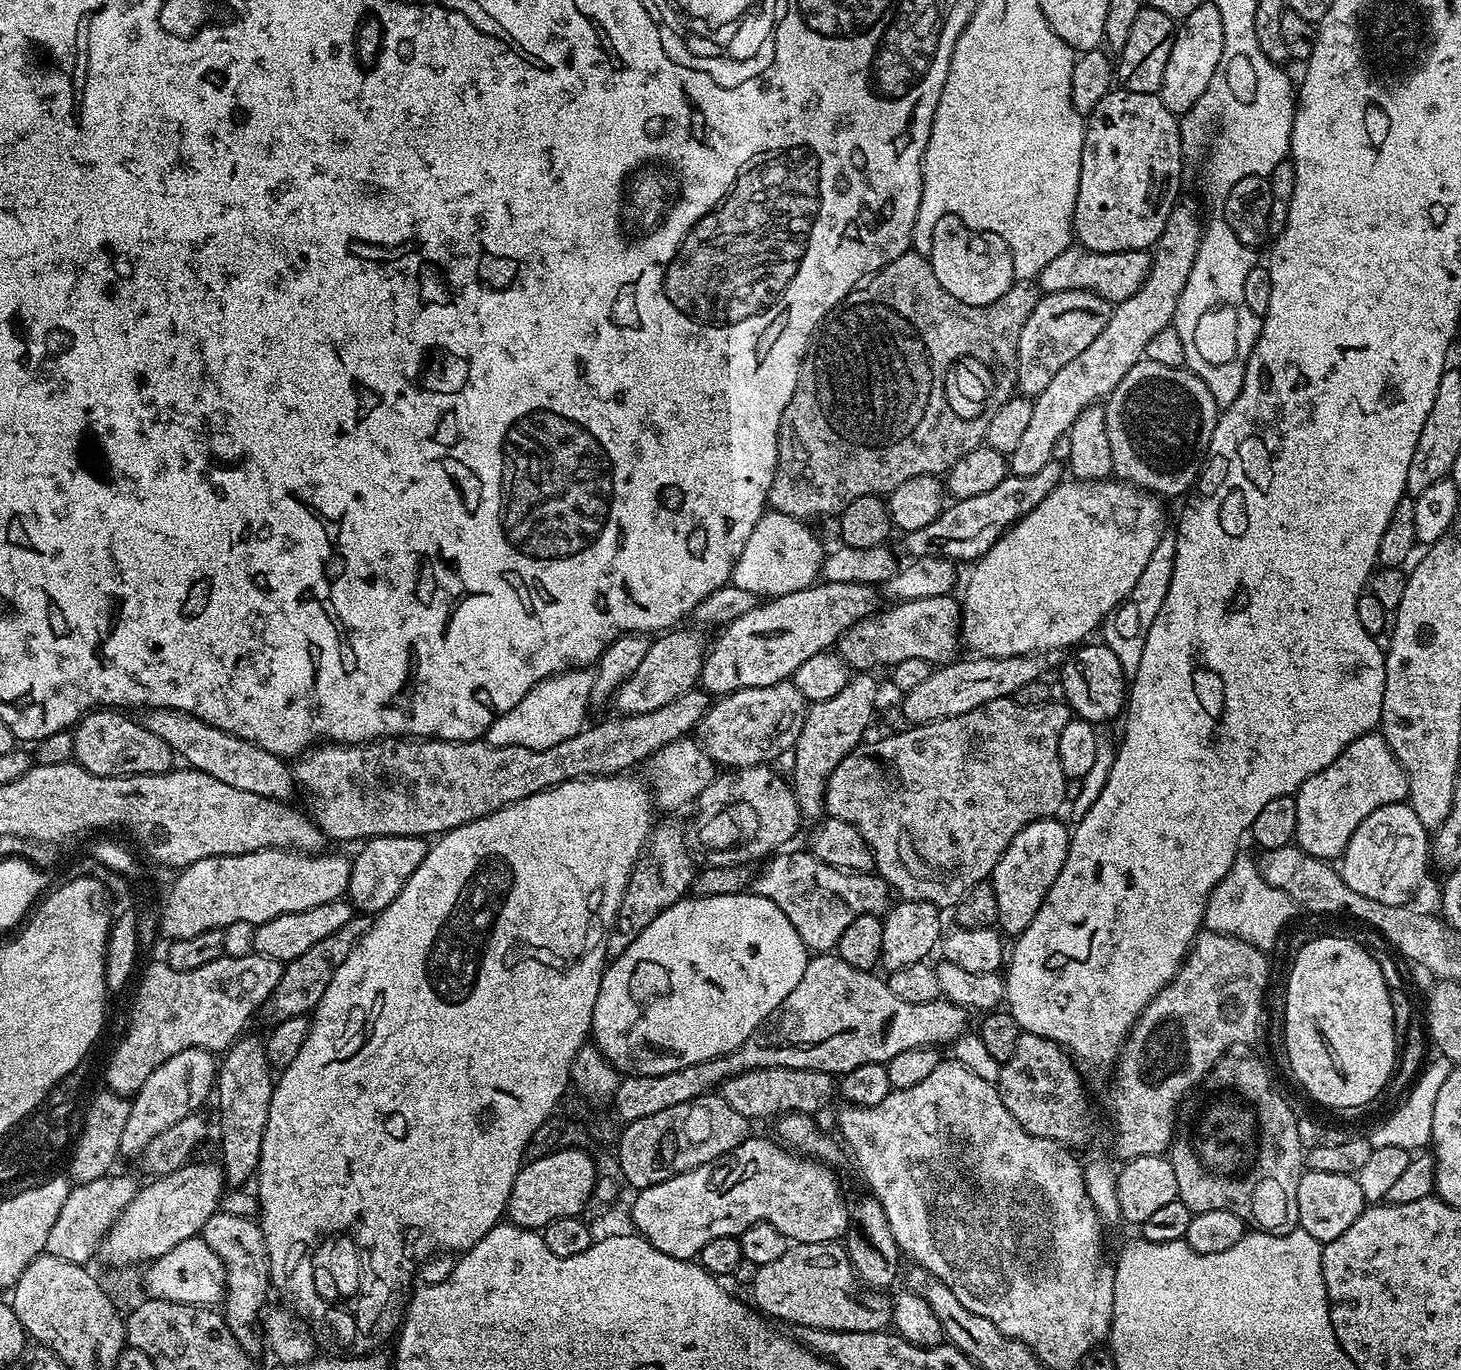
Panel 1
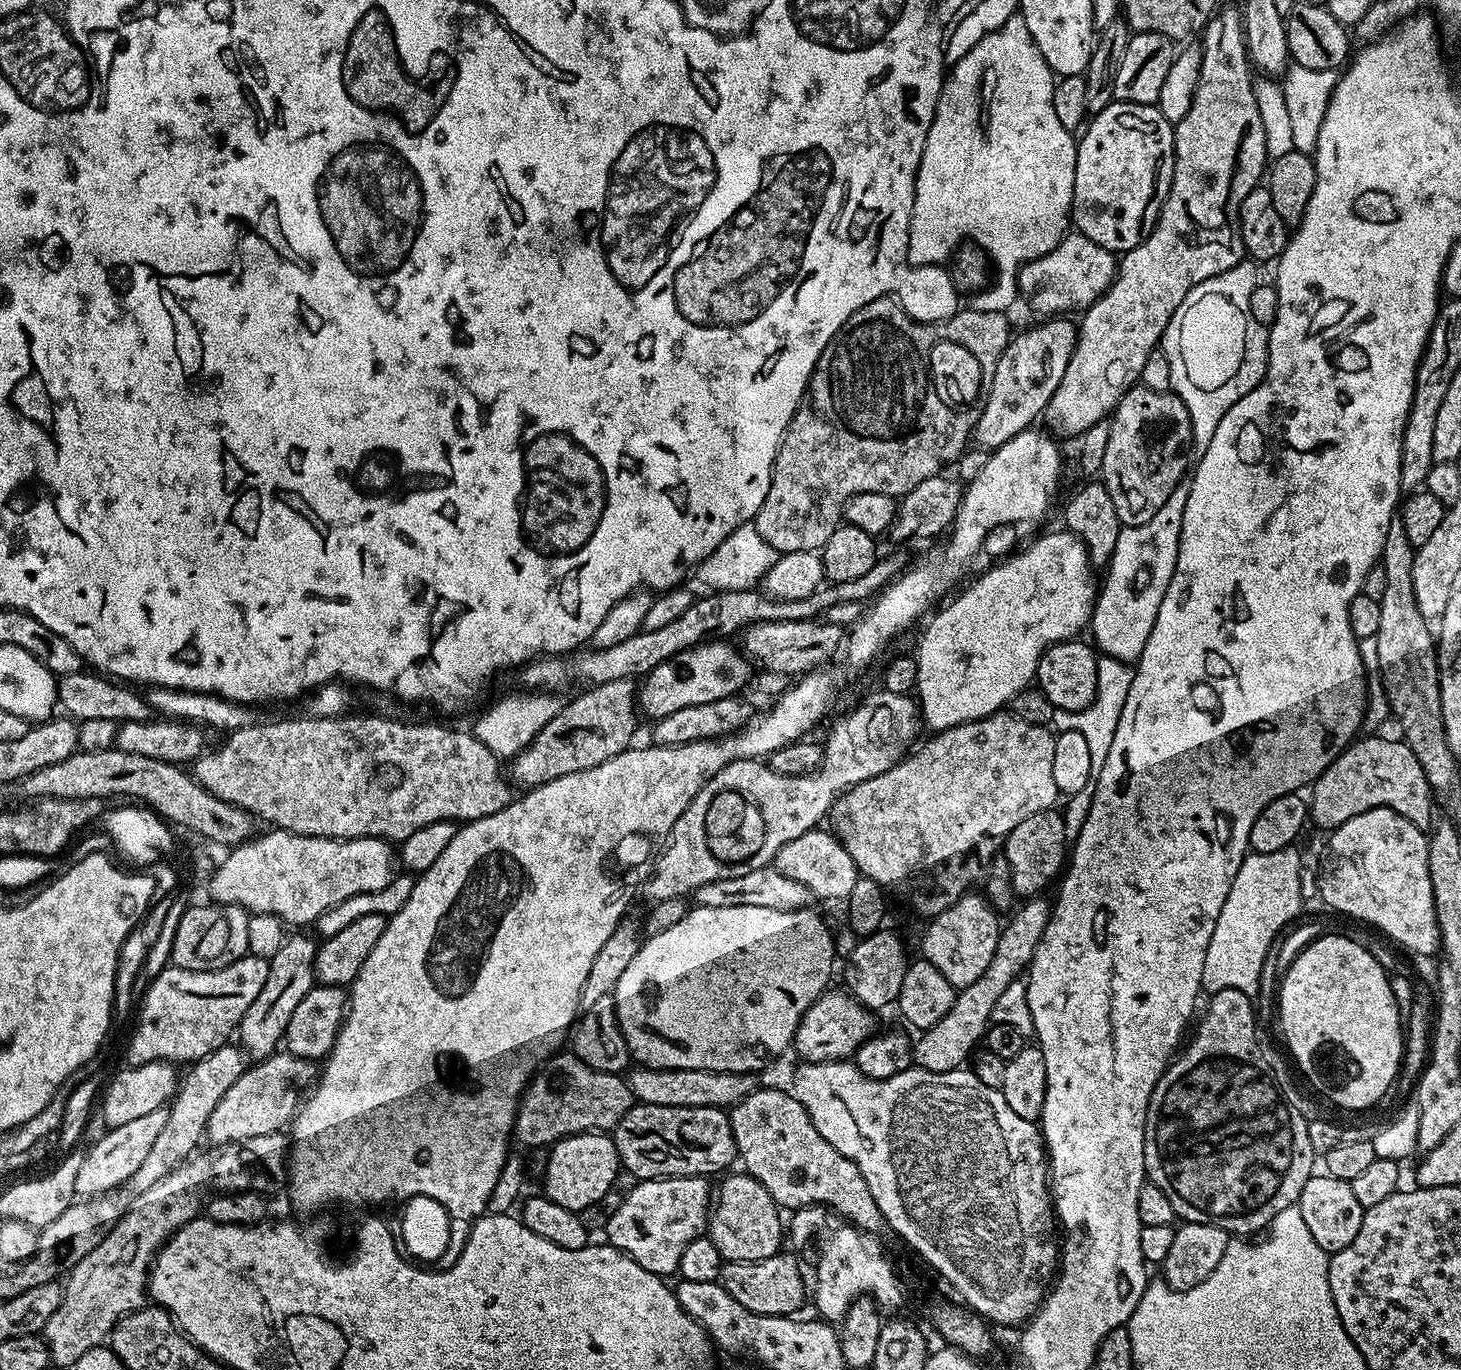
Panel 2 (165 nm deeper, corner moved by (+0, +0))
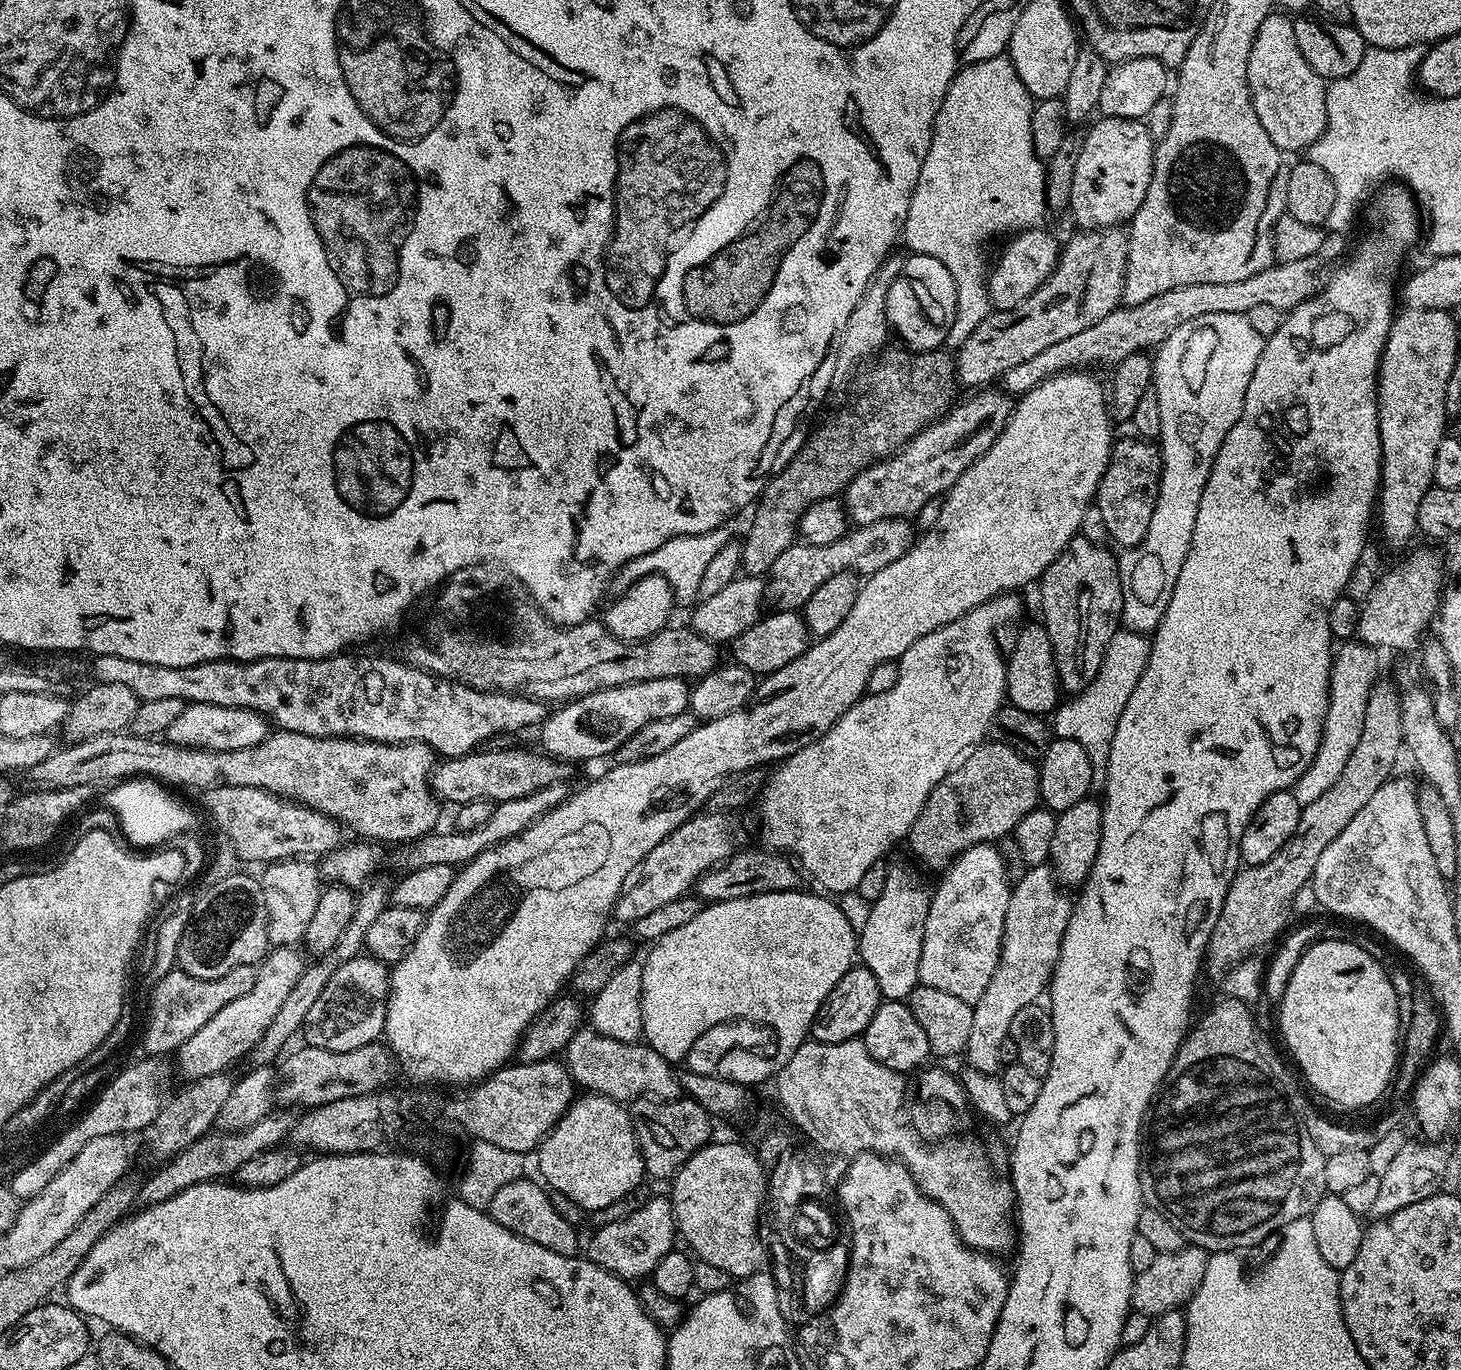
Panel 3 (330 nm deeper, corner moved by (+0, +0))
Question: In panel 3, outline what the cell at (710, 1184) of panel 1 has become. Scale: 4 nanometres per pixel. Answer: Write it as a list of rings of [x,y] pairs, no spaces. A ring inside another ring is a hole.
[[[656,1196],[653,1200],[646,1201],[641,1208],[634,1209],[629,1216],[602,1225],[593,1234],[592,1241],[589,1244],[587,1241],[586,1256],[623,1280],[636,1282],[641,1278],[651,1277],[654,1266],[658,1266],[658,1262],[666,1253],[673,1251],[675,1244],[672,1243],[677,1243],[677,1240],[676,1214],[672,1210],[672,1201]]]

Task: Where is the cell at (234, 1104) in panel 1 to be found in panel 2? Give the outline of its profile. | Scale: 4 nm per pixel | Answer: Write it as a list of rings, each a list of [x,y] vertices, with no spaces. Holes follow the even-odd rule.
[[[289,935],[282,950],[278,950],[278,954],[274,954],[274,958],[268,961],[266,983],[262,985],[258,998],[250,1002],[246,1014],[242,1014],[242,1022],[238,1029],[239,1047],[251,1059],[253,1056],[253,1061],[265,1060],[281,1047],[286,1026],[290,1026],[290,1014],[294,1014],[298,1002],[302,1002],[302,998],[306,998],[306,994],[317,983],[315,966],[317,947],[318,940],[315,935]]]

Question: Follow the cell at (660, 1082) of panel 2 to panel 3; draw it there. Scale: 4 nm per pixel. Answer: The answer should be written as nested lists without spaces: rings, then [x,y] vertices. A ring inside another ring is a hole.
[[[584,1026],[564,1047],[562,1060],[581,1089],[611,1100],[631,1102],[651,1098],[662,1101],[679,1100],[682,1096],[682,1080],[672,1069],[675,1067],[647,1042],[618,1042],[618,1038],[606,1038],[591,1026]]]

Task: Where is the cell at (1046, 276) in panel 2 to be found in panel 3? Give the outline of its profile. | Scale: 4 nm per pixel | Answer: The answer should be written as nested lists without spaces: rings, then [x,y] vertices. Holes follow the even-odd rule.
[[[1044,226],[1025,228],[1009,240],[1012,241],[1001,250],[1000,257],[993,264],[991,261],[987,269],[988,297],[992,299],[992,307],[996,310],[1010,310],[1018,306],[1018,302],[1030,298],[1030,294],[1034,294],[1034,290],[1038,290],[1038,286],[1042,286],[1046,278],[1055,272],[1062,251],[1061,241],[1056,241]]]

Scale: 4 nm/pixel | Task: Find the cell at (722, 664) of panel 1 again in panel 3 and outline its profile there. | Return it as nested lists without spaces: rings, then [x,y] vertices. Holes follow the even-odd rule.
[[[650,678],[650,682],[634,682],[613,688],[603,688],[576,700],[559,705],[556,713],[549,715],[539,725],[539,747],[547,755],[561,761],[596,760],[599,756],[611,757],[622,742],[626,742],[642,726],[658,718],[674,718],[674,714],[689,711],[690,684],[687,679]]]

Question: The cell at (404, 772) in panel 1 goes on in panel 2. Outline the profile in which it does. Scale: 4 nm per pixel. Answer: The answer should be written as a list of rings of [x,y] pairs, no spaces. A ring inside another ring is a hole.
[[[345,714],[342,716],[309,716],[301,715],[301,720],[272,720],[269,724],[254,722],[245,728],[239,728],[227,733],[225,742],[221,748],[205,751],[204,755],[194,764],[194,775],[199,784],[210,794],[214,794],[223,800],[229,800],[231,804],[237,804],[252,813],[253,817],[265,816],[269,825],[285,832],[293,832],[299,836],[329,836],[332,840],[353,840],[359,836],[377,836],[380,840],[389,842],[403,842],[414,834],[414,830],[422,830],[430,822],[467,822],[486,818],[490,814],[498,814],[514,799],[513,785],[509,777],[500,769],[501,757],[491,752],[471,731],[451,732],[440,724],[403,724],[400,720],[387,720],[384,716],[356,716],[357,714]]]

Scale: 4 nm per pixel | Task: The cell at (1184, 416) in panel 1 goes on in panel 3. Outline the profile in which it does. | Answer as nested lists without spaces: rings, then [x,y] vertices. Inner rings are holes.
[[[1148,438],[1131,439],[1117,439],[1113,443],[1094,501],[1098,510],[1102,510],[1109,537],[1116,539],[1121,549],[1134,548],[1144,540],[1160,489],[1159,447]]]

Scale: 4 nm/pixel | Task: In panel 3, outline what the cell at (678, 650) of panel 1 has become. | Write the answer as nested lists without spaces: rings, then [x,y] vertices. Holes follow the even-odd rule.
[[[492,748],[489,752],[484,751],[477,750],[466,756],[444,758],[437,763],[432,769],[430,781],[430,787],[437,800],[445,805],[452,804],[451,806],[459,806],[471,800],[490,800],[501,804],[510,802],[514,798],[526,798],[526,794],[534,794],[539,788],[561,783],[565,779],[563,777],[565,765],[543,751],[531,752],[528,748]]]

